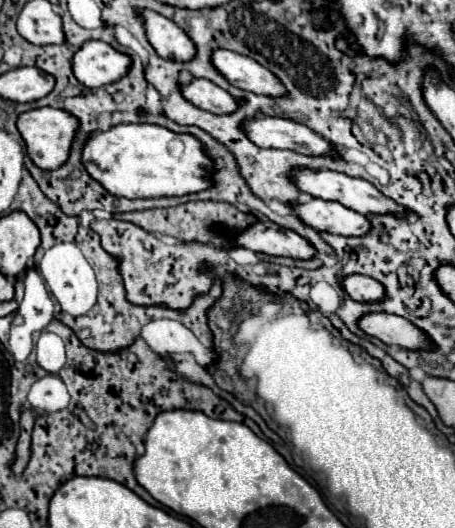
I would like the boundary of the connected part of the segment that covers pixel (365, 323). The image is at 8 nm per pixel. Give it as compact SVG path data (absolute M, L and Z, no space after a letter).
M367 313L359 317L357 325L367 335L377 337L387 345L399 345L403 349L429 349L431 347L423 331L399 315Z

